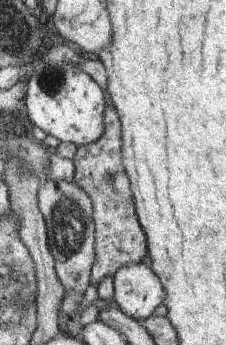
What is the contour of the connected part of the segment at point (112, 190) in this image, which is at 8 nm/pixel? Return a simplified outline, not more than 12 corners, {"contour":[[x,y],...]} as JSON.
{"contour":[[115,106],[77,147],[74,182],[93,202],[90,283],[148,256]]}

